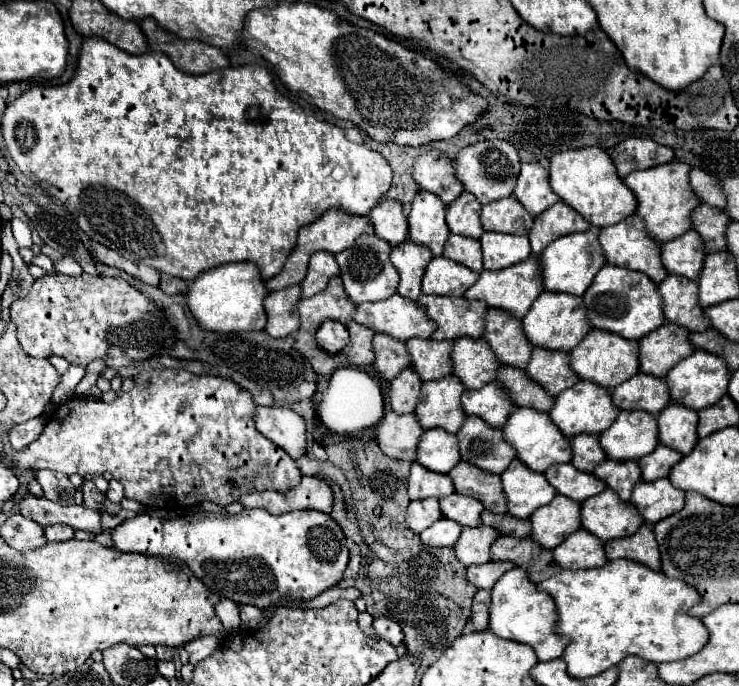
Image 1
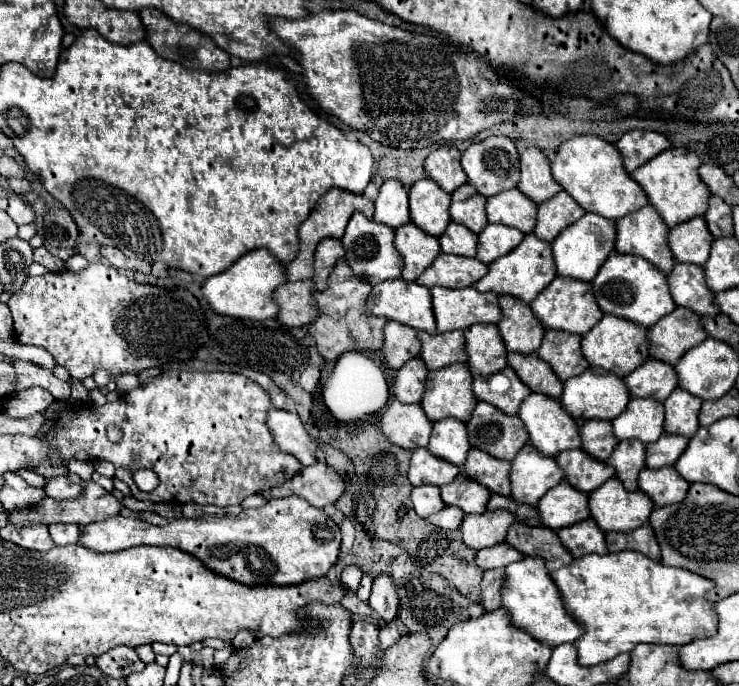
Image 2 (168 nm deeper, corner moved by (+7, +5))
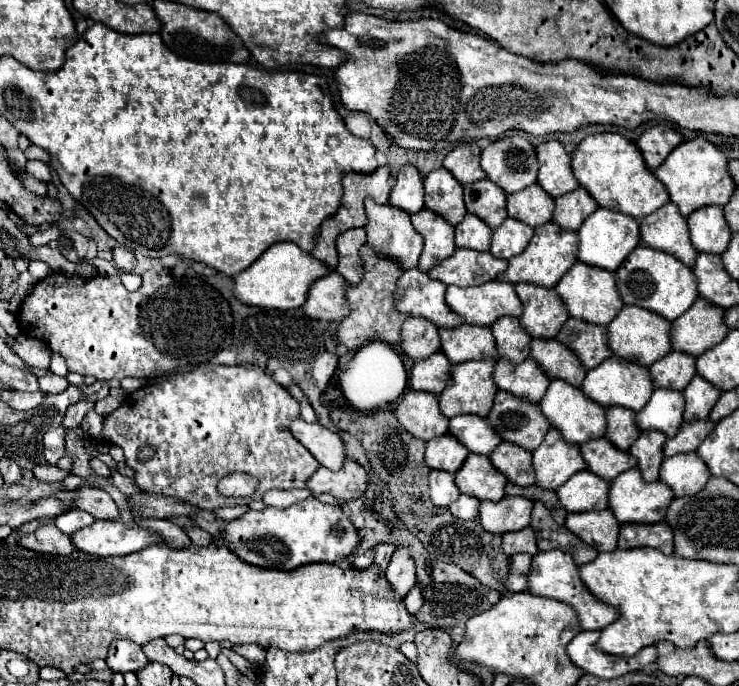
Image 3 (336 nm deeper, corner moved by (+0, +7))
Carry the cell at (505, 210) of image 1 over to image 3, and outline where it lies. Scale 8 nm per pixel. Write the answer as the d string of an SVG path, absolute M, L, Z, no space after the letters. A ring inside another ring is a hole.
M537 183L527 187L525 191L507 195L507 215L531 227L549 223L553 209L553 197L549 197Z

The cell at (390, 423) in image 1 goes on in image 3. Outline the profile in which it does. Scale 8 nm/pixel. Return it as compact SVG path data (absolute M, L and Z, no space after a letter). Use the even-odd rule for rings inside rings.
M409 389L395 407L395 417L417 439L431 441L447 433L449 419L439 411L439 399L433 393Z

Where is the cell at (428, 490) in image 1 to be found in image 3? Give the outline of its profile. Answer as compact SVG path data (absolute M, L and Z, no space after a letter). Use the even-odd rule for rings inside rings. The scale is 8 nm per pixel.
M449 433L435 437L427 443L425 449L425 465L433 471L447 471L447 473L455 473L463 461L467 459L469 451L457 443L455 437L451 437Z

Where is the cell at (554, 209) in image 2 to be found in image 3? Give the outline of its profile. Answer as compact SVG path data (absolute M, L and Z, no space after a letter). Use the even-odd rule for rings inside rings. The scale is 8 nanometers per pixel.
M579 187L571 193L565 193L555 199L555 211L553 211L553 223L557 223L561 229L577 231L581 223L597 209L599 205L589 197L589 193Z

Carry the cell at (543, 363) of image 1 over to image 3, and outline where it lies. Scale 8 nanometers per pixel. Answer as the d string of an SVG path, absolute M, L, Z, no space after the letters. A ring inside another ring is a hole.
M567 319L555 339L563 343L567 349L571 349L587 371L611 357L605 339L605 327L589 325L577 319Z

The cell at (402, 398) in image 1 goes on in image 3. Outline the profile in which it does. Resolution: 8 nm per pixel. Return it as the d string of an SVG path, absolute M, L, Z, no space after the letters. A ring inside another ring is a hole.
M437 351L431 357L417 361L413 365L409 385L415 391L439 395L449 381L449 371L451 371L451 363L447 361L447 357L443 353Z

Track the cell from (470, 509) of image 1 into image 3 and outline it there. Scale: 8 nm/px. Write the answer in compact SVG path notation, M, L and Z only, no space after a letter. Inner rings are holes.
M469 455L463 463L463 467L455 473L455 485L459 487L459 491L463 495L471 495L471 497L477 497L479 501L501 501L503 499L503 487L505 487L507 479L505 475L501 475L493 465L491 461L485 457L485 455Z

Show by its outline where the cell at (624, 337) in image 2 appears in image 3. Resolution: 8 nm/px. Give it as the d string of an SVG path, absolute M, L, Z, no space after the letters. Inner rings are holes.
M625 305L617 313L617 317L607 325L607 345L615 357L625 359L625 361L633 361L641 367L649 367L657 361L657 357L661 359L663 355L667 355L671 351L669 327L671 327L671 323L667 319L663 319L661 315Z

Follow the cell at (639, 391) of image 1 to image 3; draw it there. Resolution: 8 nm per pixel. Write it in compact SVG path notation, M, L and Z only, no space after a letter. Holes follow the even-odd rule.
M671 351L649 367L655 387L683 391L695 377L695 357Z

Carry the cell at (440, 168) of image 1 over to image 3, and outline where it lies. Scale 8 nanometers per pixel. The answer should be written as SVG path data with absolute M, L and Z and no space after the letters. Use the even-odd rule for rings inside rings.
M461 143L453 151L449 151L443 159L443 167L461 183L473 183L485 177L479 167L481 149L475 143Z

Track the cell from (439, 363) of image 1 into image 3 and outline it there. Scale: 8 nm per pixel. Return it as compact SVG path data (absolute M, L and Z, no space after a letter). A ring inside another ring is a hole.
M459 325L455 329L439 329L441 351L455 365L473 359L489 359L497 353L489 327Z

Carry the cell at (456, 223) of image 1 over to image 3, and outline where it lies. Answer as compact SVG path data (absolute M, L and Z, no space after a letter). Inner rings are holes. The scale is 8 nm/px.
M481 179L465 185L465 205L467 211L485 221L491 229L499 227L505 217L505 191L501 191L493 181Z

